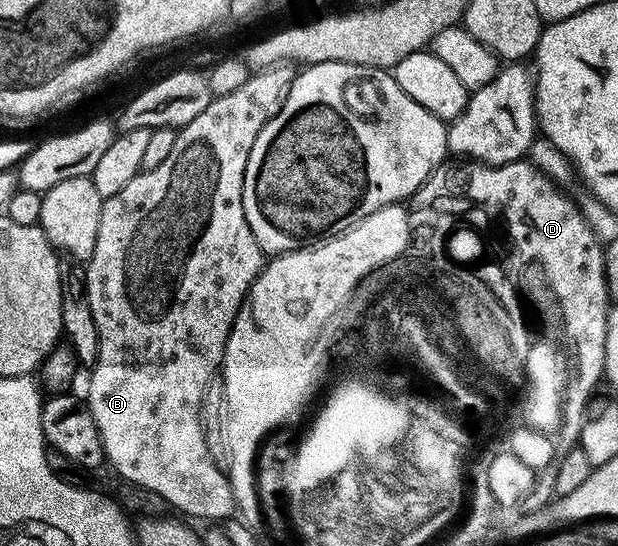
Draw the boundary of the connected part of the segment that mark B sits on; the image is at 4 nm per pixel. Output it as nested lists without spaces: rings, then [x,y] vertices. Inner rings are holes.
[[[290,65],[265,67],[262,71],[253,72],[244,81],[244,85],[240,85],[227,96],[211,98],[208,109],[204,109],[200,117],[196,117],[188,126],[178,131],[176,145],[172,145],[172,153],[168,153],[167,159],[162,164],[156,165],[156,169],[151,171],[139,171],[136,177],[132,177],[132,181],[128,181],[128,185],[124,185],[124,189],[120,189],[120,193],[102,200],[100,229],[96,229],[96,249],[84,267],[85,297],[92,317],[96,321],[96,329],[100,337],[100,353],[96,357],[96,365],[89,372],[90,388],[84,394],[84,400],[96,423],[96,429],[99,430],[105,462],[114,466],[114,471],[120,478],[135,483],[142,491],[151,491],[162,500],[167,508],[175,507],[176,510],[183,511],[183,513],[178,512],[183,516],[191,515],[191,517],[186,516],[191,520],[226,521],[233,516],[230,514],[235,514],[236,511],[234,494],[230,488],[227,472],[223,468],[222,471],[218,468],[218,463],[210,456],[210,447],[206,444],[206,431],[202,428],[204,426],[202,398],[206,392],[206,386],[219,374],[222,358],[228,345],[228,333],[232,329],[236,313],[264,266],[262,247],[256,241],[248,225],[248,217],[244,217],[242,190],[244,189],[244,169],[248,165],[248,153],[252,153],[252,145],[260,129],[264,129],[264,125],[268,125],[268,121],[276,117],[276,113],[282,108],[286,93],[290,90],[291,83],[294,82],[295,74],[295,68]]]

